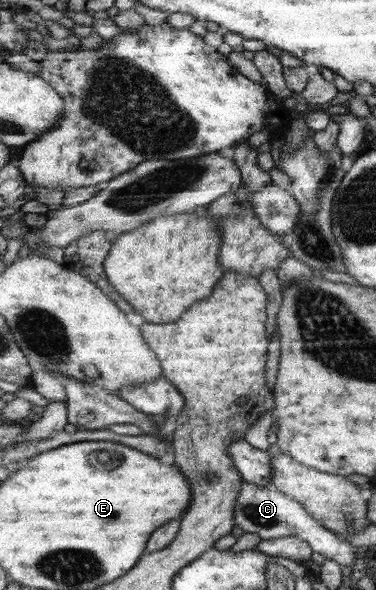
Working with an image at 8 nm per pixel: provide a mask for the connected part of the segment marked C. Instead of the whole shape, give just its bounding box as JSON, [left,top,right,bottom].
[235,480,357,569]

